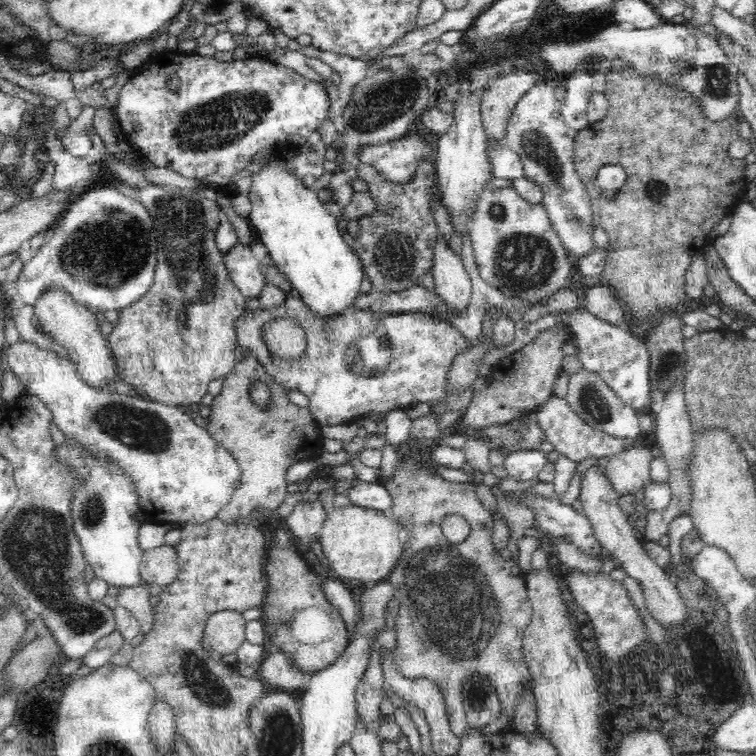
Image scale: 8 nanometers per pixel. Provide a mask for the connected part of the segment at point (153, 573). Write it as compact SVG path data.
M163 545L144 552L139 568L139 578L145 584L156 584L164 587L175 580L178 571L178 556L175 546Z

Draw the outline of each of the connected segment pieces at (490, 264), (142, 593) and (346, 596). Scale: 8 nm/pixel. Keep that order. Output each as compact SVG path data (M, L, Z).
M486 186L480 193L470 226L470 236L481 278L504 292L506 298L524 298L530 306L568 286L572 258L552 228L549 212L542 203L530 203L512 187Z
M140 585L119 588L116 595L118 606L132 612L139 621L140 632L144 635L147 635L153 627L154 615L150 606L150 596L148 588Z
M322 578L323 592L326 598L330 600L330 604L338 609L338 612L344 617L346 629L348 629L348 646L350 640L353 640L355 632L355 624L357 623L359 611L356 608L356 601L352 597L350 590L344 586L340 578L332 580L332 578Z

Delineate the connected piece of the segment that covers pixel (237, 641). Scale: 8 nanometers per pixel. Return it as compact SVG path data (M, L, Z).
M220 611L212 613L205 624L205 640L220 654L234 654L245 641L246 619L241 612Z

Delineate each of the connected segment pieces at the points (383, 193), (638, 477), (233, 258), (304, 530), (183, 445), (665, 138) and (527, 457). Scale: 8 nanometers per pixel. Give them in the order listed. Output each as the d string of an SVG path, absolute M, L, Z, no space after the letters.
M422 160L406 183L394 183L386 179L370 163L359 163L358 179L370 188L370 196L376 201L377 212L360 220L360 234L347 238L350 247L362 261L362 269L372 283L372 291L398 292L417 282L425 272L433 270L433 244L438 229L433 218L432 206L436 199L436 160Z
M638 445L610 457L604 472L620 498L626 494L635 494L651 482L650 464L654 460L653 454L654 450Z
M236 242L223 256L228 275L234 285L247 299L258 298L266 284L265 274L250 245Z
M320 501L298 502L285 518L301 549L309 549L319 541L319 533L326 520L326 510Z
M22 338L6 351L8 366L21 382L23 392L37 396L46 404L52 412L53 422L66 439L78 441L83 448L90 449L95 456L105 458L110 463L116 461L129 474L137 488L138 497L142 499L142 509L146 509L146 522L202 524L218 517L218 513L228 504L235 490L232 485L242 476L240 465L214 441L206 429L195 424L182 407L140 396L95 390L79 378L75 364L70 359Z
M624 64L622 74L618 74L618 72L608 72L606 74L606 90L604 93L607 98L606 116L602 117L602 120L591 122L588 131L579 132L575 136L574 167L576 167L578 177L580 177L580 180L584 184L594 182L598 169L604 165L618 165L626 171L626 182L618 190L618 194L614 196L614 200L600 198L600 194L596 192L596 196L592 194L594 200L591 203L591 210L593 211L595 225L605 230L607 240L609 240L606 248L607 257L605 260L605 269L601 276L607 280L608 286L613 286L615 296L621 300L622 306L628 316L627 327L630 327L636 333L644 333L647 330L647 323L653 320L652 316L666 312L666 310L675 309L681 301L688 300L686 298L686 281L684 280L684 276L688 272L693 256L702 252L703 248L711 241L709 237L710 232L714 230L714 225L719 224L726 215L731 215L734 212L734 208L742 202L742 196L746 194L746 188L748 188L748 182L744 177L744 169L747 166L746 160L744 158L731 157L728 152L731 142L738 138L741 119L738 112L734 112L724 120L716 122L710 121L704 115L702 104L694 99L692 93L684 91L684 89L669 88L669 86L663 85L663 82L654 80L654 77L651 77L650 73L647 73L646 76L639 76L637 72L633 72L633 66L630 66L630 64Z
M515 451L504 455L505 461L503 469L508 473L508 478L514 479L515 481L532 481L537 479L537 475L541 472L544 465L548 463L548 454L544 454L541 451Z

